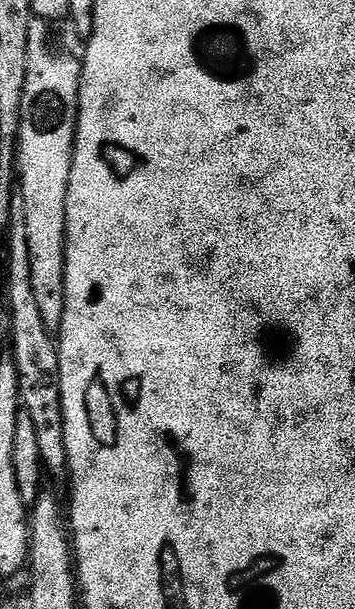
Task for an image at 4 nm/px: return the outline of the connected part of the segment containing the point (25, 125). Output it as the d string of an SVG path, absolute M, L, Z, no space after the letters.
M33 21L29 25L29 73L25 77L25 93L21 101L21 129L19 130L19 142L17 144L17 171L21 176L21 194L25 197L25 221L29 229L29 253L33 265L33 293L37 293L37 305L41 308L41 317L45 317L45 325L57 329L63 320L65 309L65 265L67 264L67 222L65 221L65 201L69 189L69 173L71 172L71 158L75 152L75 127L79 123L79 76L81 74L81 63L78 58L71 55L58 55L50 47L51 31L46 22Z

